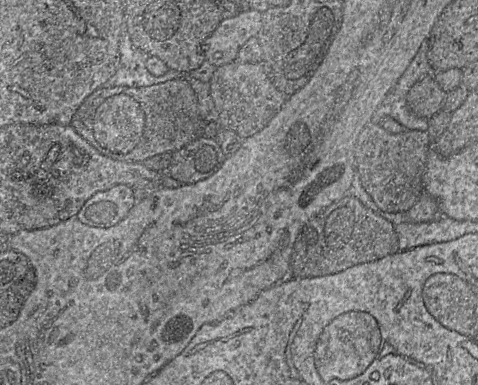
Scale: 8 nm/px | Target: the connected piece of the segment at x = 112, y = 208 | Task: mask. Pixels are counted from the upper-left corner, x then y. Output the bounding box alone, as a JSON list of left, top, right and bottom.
[76,184,135,228]

